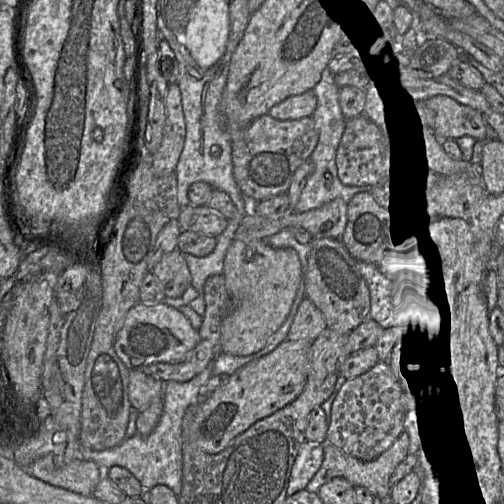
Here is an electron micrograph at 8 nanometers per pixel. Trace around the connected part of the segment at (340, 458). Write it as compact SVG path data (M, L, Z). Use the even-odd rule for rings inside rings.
M403 432L394 444L383 454L374 460L364 461L356 457L345 454L339 448L335 447L327 440L323 443L324 458L321 467L308 483L307 489L310 492L316 493L319 488L335 477L343 477L348 480L354 487L363 486L375 497L377 501L388 500L391 487L389 479L398 465L405 460L408 455L409 437L406 432Z

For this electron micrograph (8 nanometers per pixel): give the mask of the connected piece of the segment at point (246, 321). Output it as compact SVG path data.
M234 239L224 259L223 276L235 308L221 324L221 350L249 356L261 350L290 313L302 280L302 266L293 248L275 248L266 240Z

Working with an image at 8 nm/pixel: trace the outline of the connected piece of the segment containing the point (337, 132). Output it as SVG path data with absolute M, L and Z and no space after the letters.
M326 67L322 72L320 80L312 89L317 97L317 106L312 114L312 118L315 122L315 128L318 132L319 138L317 146L310 156L310 160L314 165L314 171L302 191L298 203L293 209L296 213L303 213L319 208L335 198L341 198L346 203L349 203L356 193L363 191L370 192L371 189L369 186L344 185L338 177L336 153L346 129L348 119L346 119L342 113L339 101L340 88L335 83L334 76L335 74Z

